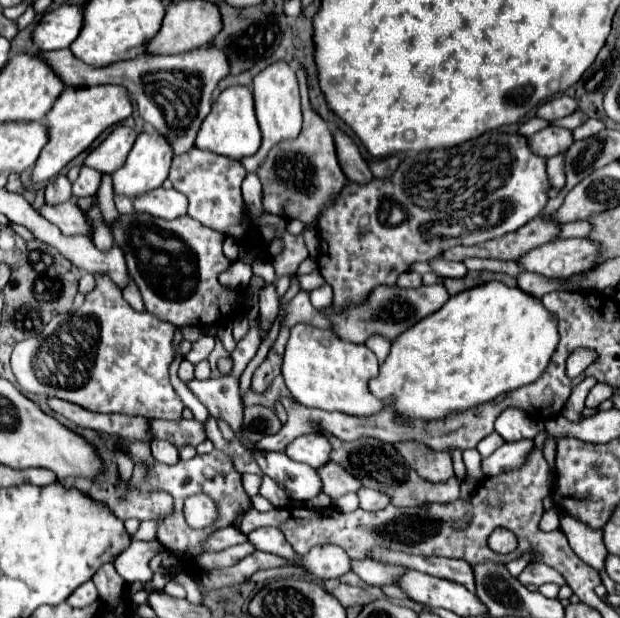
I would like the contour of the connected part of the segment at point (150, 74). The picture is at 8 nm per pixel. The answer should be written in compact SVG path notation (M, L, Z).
M69 48L53 52L37 52L37 56L67 84L67 86L95 86L95 84L119 84L129 90L133 98L139 92L139 116L167 138L175 156L189 152L195 146L195 138L201 122L211 110L211 94L221 78L229 74L229 64L223 52L215 48L191 50L173 56L137 56L109 68L93 68L77 60Z

